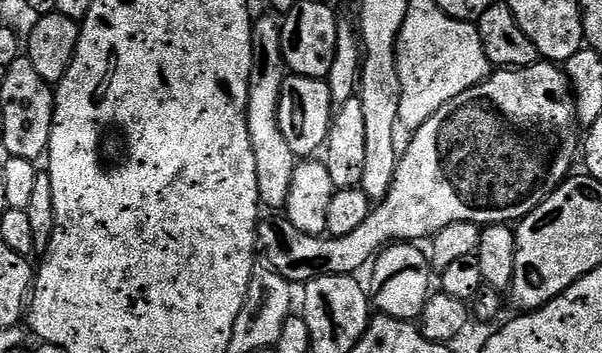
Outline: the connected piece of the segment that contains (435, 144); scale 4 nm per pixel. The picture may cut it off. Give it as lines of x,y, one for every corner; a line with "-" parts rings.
538,60
532,66
518,66
516,68
497,68
490,73
476,86
467,92
463,92
463,96
455,96
455,100
447,100
447,104
443,104
443,108
439,108
439,112
435,112
435,116
431,116
431,120
424,122
418,130
412,131
409,147
404,148
403,153
397,159
397,167
395,168
394,178
391,180
390,190
384,199
378,201
376,205
370,209
367,220
363,220
363,224
359,224
359,228
355,228
355,232
350,232
347,236
339,236
338,238
325,237
319,234
308,234
307,232
299,232
299,228
295,228
295,224
291,224
289,219
284,216
277,216
274,222
262,221
257,227
257,241
259,243
260,253
265,253
267,266
270,270
275,271
279,276
283,277
292,284
304,284
315,280
319,276
339,276
340,274
356,275
357,270
361,270
370,265
381,253
382,249
390,244
417,244
425,238
432,239
433,235
439,233
443,228
447,228
447,224
459,224
460,222
474,222
482,228
486,226
495,226
498,224
516,224
522,218
535,208
539,208
539,204
543,204
543,200
547,200
549,195
553,193
557,187
565,183
566,178
570,177
573,166
573,157
579,154
579,134
577,138
577,130
573,127
575,123
575,95
573,87
569,85
569,77
566,76
564,69
560,65
554,64
548,60

